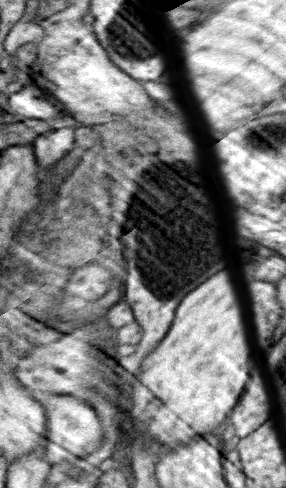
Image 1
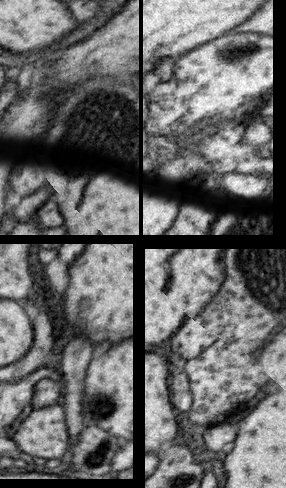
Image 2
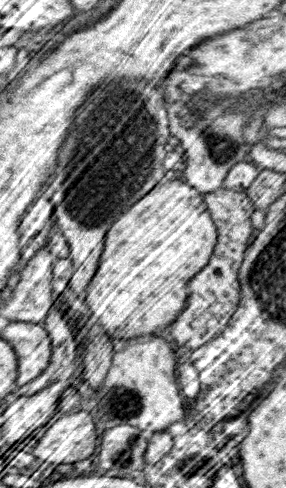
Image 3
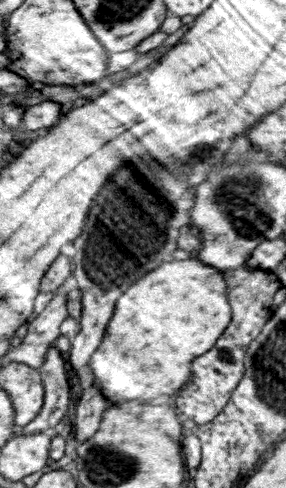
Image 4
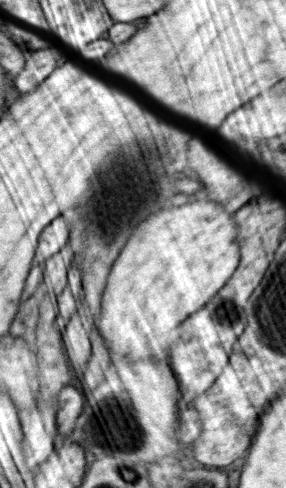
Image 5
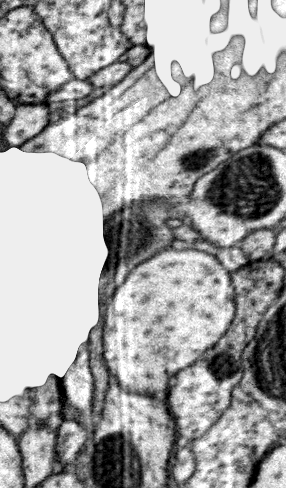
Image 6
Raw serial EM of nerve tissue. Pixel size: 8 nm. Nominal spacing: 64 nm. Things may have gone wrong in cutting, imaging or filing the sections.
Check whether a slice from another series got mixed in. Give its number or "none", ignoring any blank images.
none

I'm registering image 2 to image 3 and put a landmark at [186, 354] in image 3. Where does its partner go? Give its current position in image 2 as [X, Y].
[180, 366]

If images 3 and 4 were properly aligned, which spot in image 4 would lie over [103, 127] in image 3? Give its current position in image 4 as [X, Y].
[125, 192]

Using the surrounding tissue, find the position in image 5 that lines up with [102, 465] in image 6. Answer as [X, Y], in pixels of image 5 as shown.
[97, 424]

